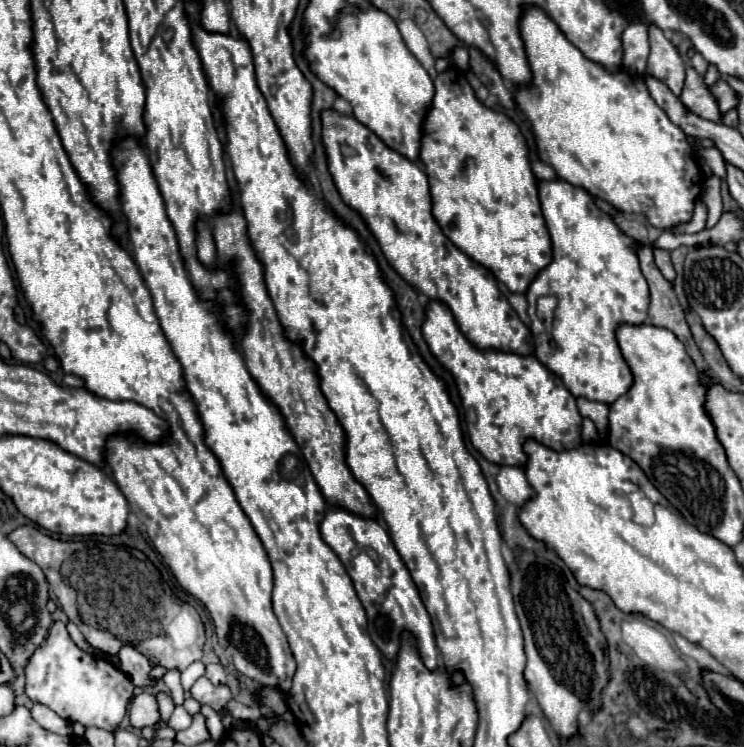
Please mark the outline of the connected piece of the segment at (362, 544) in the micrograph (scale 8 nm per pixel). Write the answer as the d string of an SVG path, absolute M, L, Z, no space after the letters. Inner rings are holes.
M328 505L326 515L320 523L322 539L332 547L332 551L340 557L348 575L352 577L354 589L364 605L368 619L368 633L376 647L388 657L394 659L400 649L400 633L410 631L418 639L418 651L428 669L438 667L438 647L434 641L434 629L430 615L420 599L418 587L412 581L410 571L406 569L402 557L398 555L388 529L380 525L376 519L358 517L348 509Z

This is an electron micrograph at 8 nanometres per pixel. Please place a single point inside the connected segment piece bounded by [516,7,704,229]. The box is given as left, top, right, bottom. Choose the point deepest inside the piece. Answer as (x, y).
(603, 132)

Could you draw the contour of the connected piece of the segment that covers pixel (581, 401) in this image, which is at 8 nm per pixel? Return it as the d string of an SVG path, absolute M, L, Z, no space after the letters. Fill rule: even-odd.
M578 397L576 403L578 403L580 415L594 421L600 439L606 439L606 431L608 431L608 405L606 403L598 403L598 401L590 401L590 399L584 399L584 397Z

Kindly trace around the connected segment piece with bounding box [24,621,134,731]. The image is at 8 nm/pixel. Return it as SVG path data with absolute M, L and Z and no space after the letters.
M60 621L52 625L46 641L36 649L24 673L26 695L32 701L44 703L62 719L78 721L84 727L116 731L134 695L134 685L128 675L124 675L104 657L96 657L78 649L66 631L66 625Z

